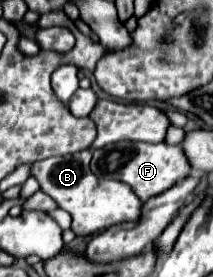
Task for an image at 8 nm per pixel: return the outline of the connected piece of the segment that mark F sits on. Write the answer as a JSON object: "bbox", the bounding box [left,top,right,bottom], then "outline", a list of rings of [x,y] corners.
{"bbox":[92,142,192,202],"outline":[[[118,142],[100,150],[94,150],[92,154],[92,172],[100,178],[112,178],[128,184],[142,202],[148,198],[168,190],[178,180],[186,178],[192,168],[188,166],[188,160],[180,146],[168,146],[168,144],[146,144],[146,142]]]}

